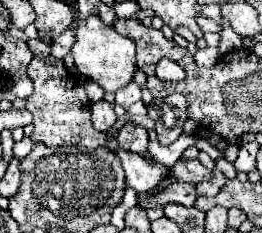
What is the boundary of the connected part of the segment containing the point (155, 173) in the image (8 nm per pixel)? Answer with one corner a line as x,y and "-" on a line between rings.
115,146
115,154
119,156
125,170
125,186
131,186
137,194
147,194
155,190
161,184
161,180
169,174
169,168
157,162
151,164
141,156
135,156
133,152
119,150
119,146

